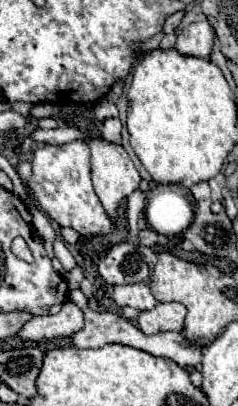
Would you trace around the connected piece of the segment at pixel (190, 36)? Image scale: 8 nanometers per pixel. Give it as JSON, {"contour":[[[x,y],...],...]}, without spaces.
{"contour":[[[207,20],[189,24],[177,34],[175,50],[183,56],[197,56],[197,58],[209,58],[213,48],[213,28]]]}

